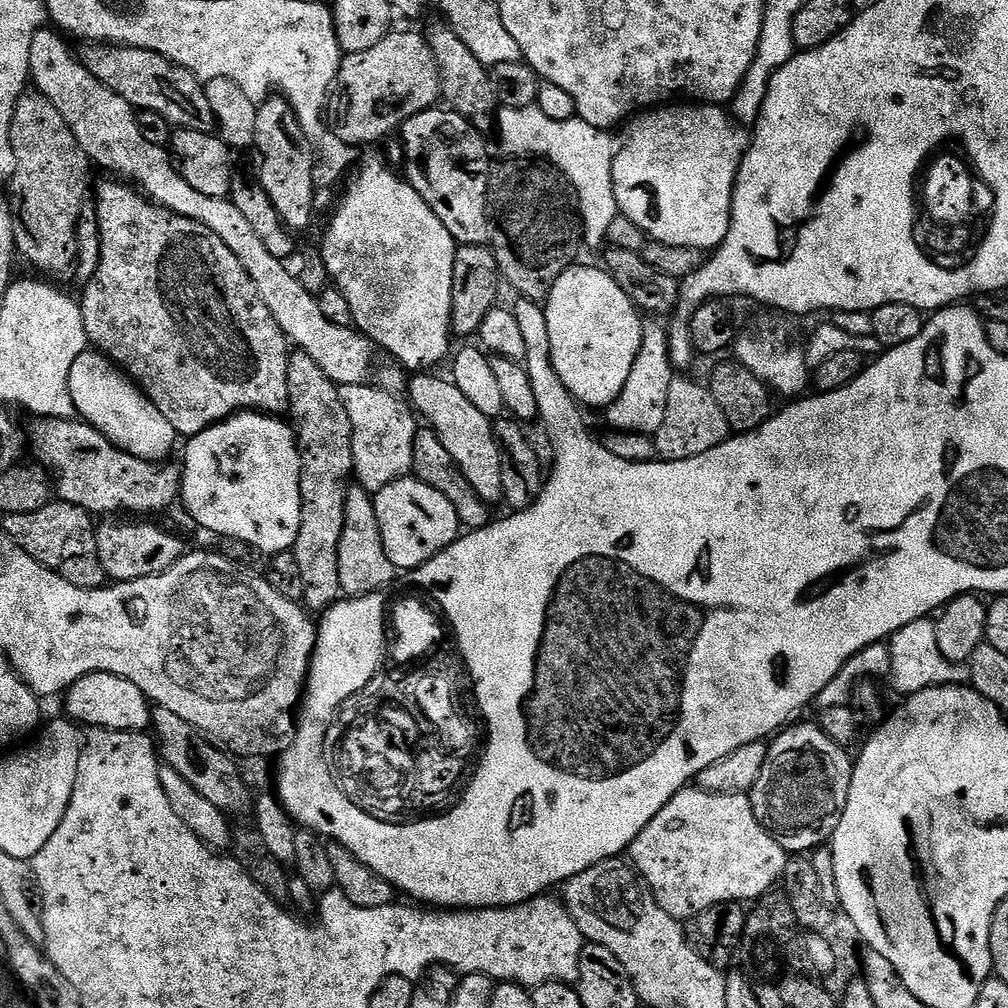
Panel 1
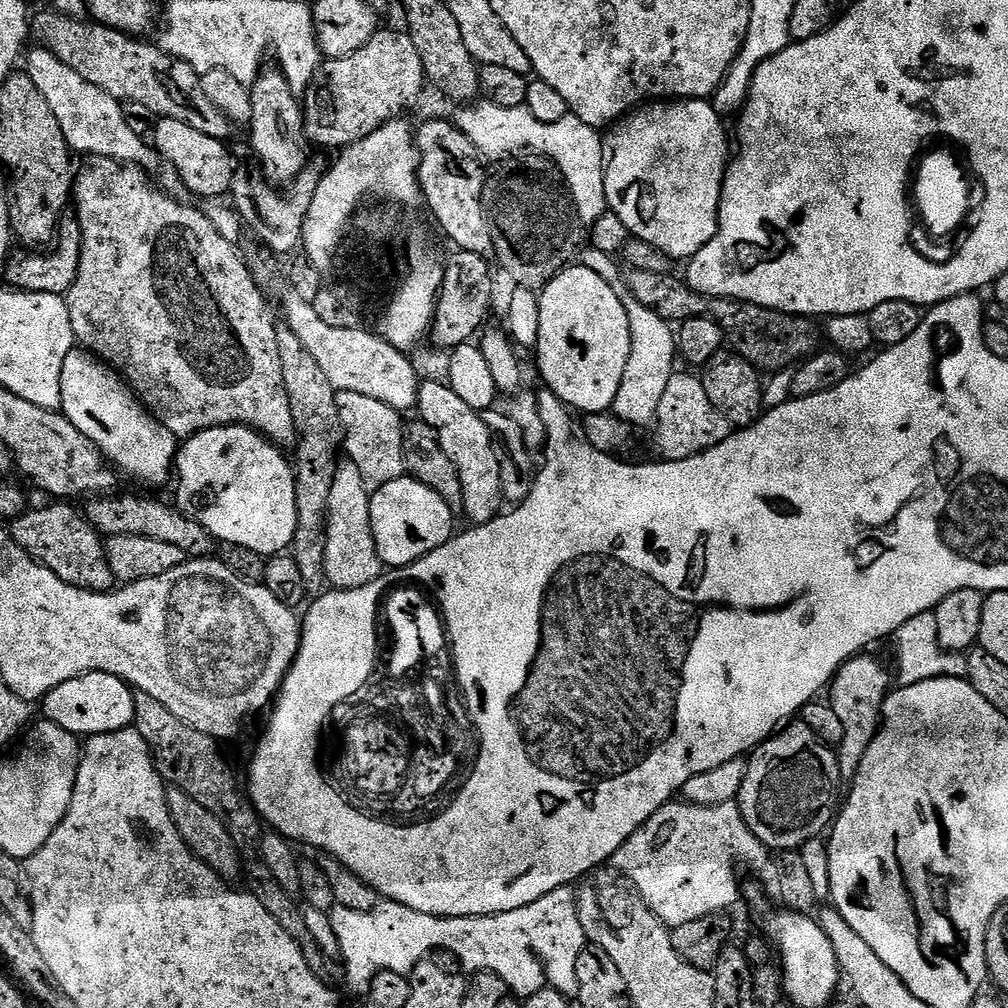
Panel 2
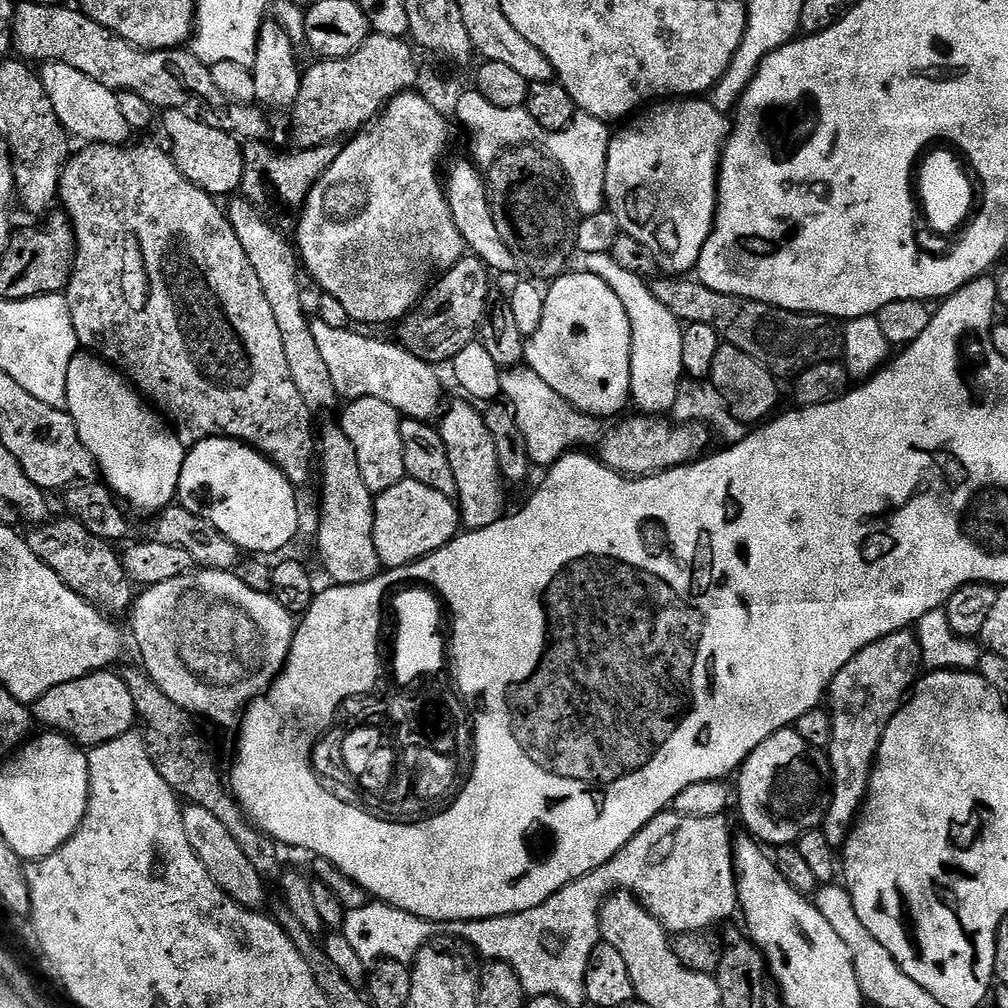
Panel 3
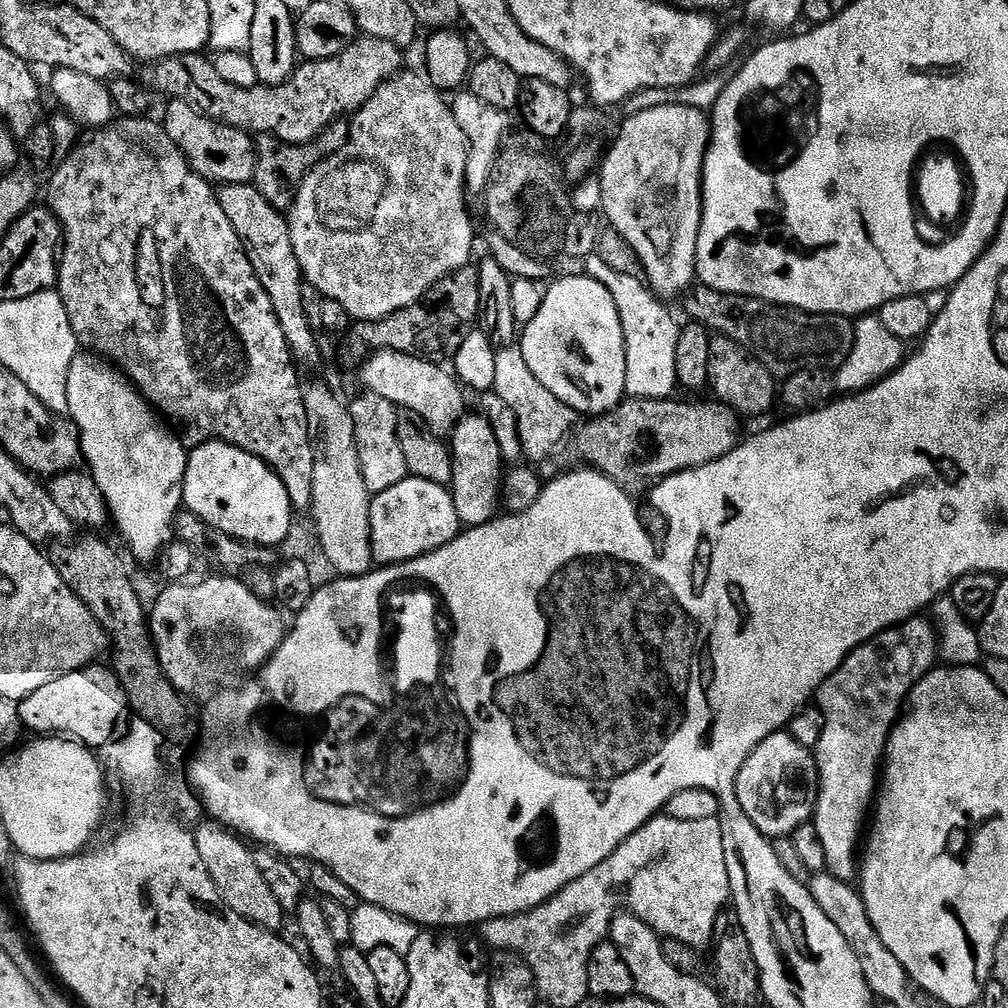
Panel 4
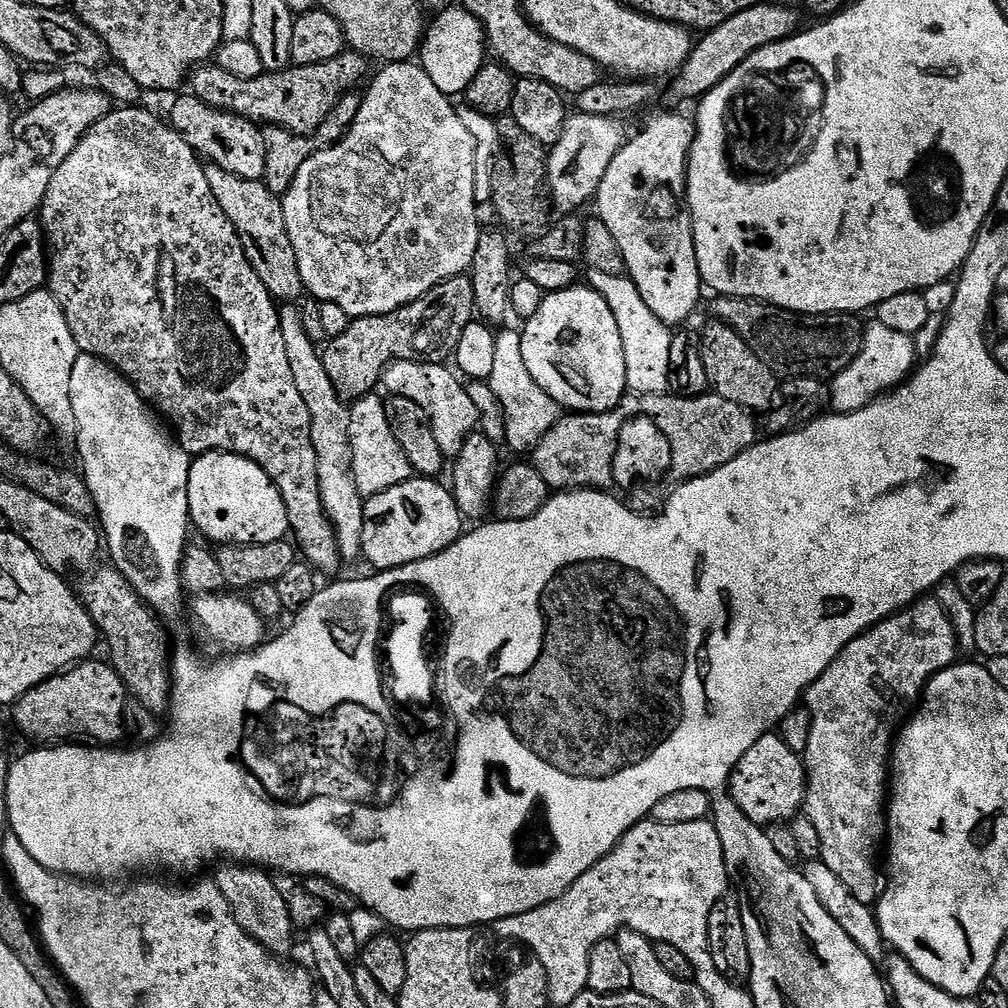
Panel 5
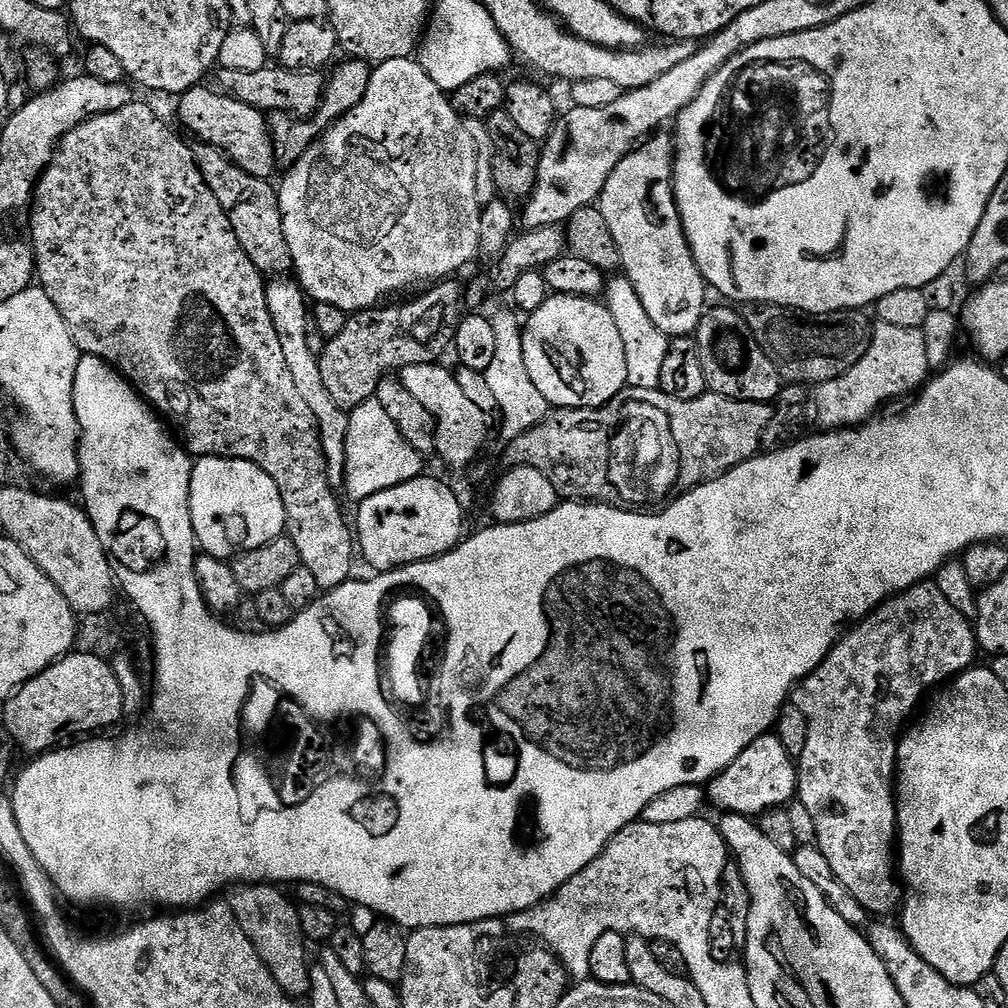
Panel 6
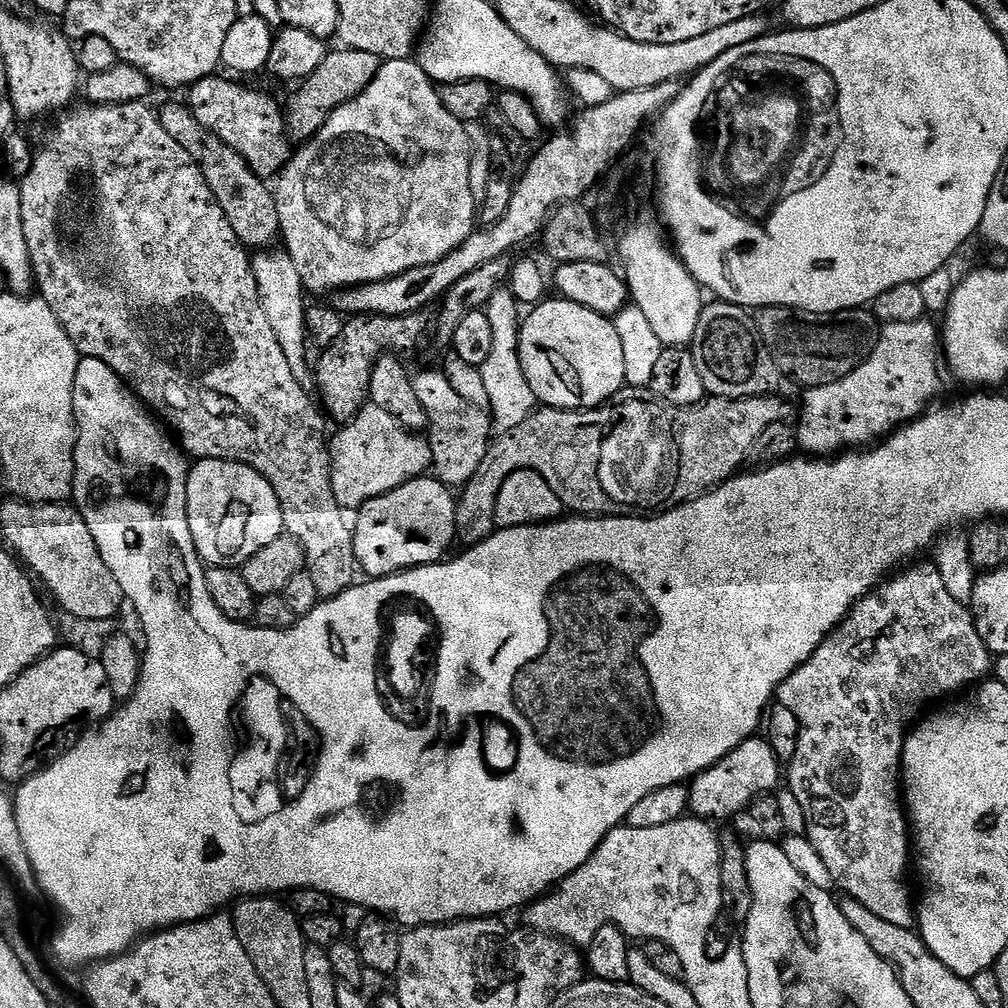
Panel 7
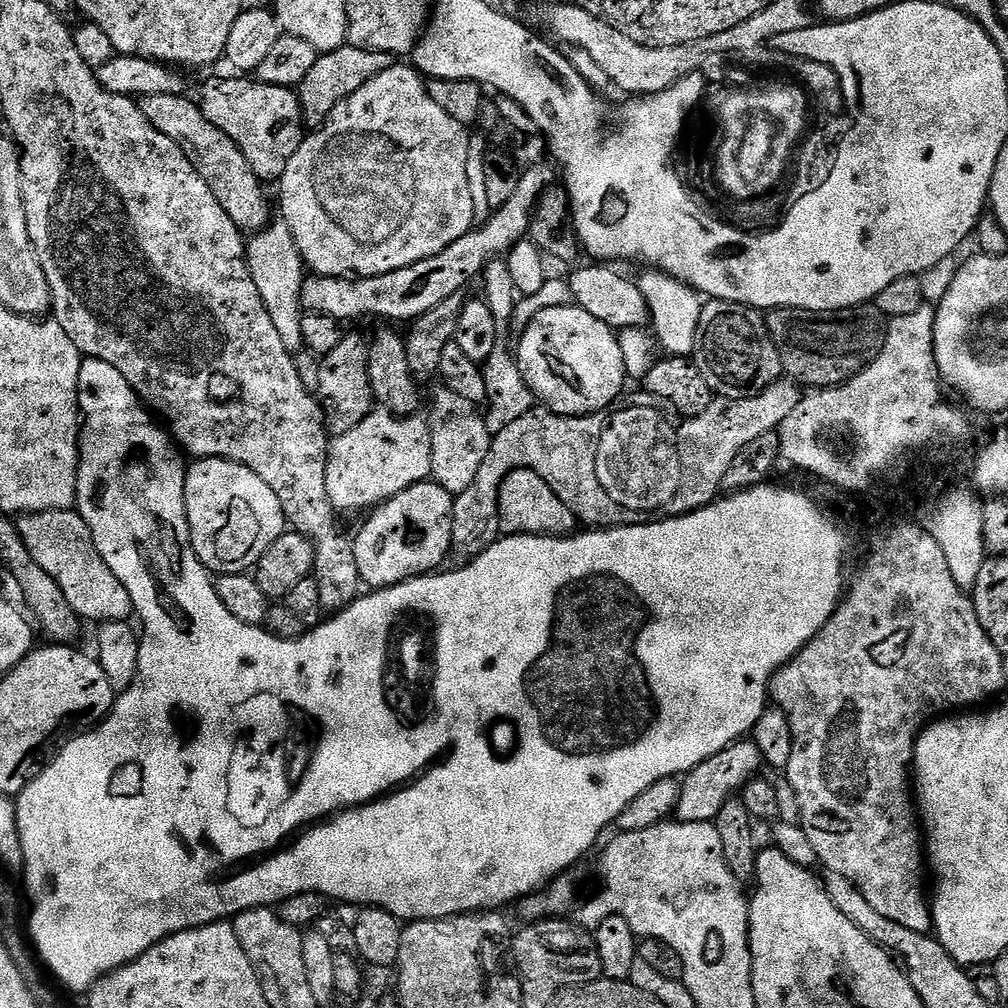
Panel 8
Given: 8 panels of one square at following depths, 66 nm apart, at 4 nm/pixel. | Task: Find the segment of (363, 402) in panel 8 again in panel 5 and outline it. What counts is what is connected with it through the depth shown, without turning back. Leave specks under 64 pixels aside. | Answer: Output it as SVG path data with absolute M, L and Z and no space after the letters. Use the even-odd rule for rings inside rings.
M465 274L455 276L449 280L443 280L438 286L434 286L426 294L422 294L422 298L418 298L414 302L410 302L406 306L402 306L398 310L390 310L390 314L378 314L377 316L357 316L353 319L352 325L347 328L344 333L338 334L338 338L328 340L326 346L328 349L323 349L324 365L326 366L326 374L330 374L330 382L334 382L334 390L340 395L341 400L345 402L355 402L361 400L364 396L375 393L378 385L381 383L385 368L392 364L395 360L414 360L419 358L423 364L444 364L451 361L456 354L458 346L458 338L462 338L462 330L466 330L466 326L473 323L476 316L476 299L474 298L474 286L472 285L471 275Z

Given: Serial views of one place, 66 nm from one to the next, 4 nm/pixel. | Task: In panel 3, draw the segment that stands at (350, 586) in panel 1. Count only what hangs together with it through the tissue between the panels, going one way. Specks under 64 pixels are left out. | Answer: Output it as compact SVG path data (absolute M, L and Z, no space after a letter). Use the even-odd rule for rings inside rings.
M333 426L328 428L324 432L324 437L319 437L318 440L318 460L324 465L320 468L320 537L317 538L316 544L320 547L320 560L324 563L324 568L328 571L328 576L333 585L338 584L361 584L366 582L370 578L379 576L382 571L382 565L378 558L378 550L374 546L374 514L376 513L376 506L374 503L374 493L366 486L366 482L362 482L362 470L358 470L358 454L354 454L354 446L350 446L350 442L346 438L343 428L339 426Z

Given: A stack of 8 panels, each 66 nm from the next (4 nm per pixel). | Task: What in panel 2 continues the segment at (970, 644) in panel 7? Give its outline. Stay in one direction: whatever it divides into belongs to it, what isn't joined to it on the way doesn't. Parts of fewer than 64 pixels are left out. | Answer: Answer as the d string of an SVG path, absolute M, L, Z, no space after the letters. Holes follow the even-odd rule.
M861 654L847 660L836 671L830 685L831 706L838 714L838 718L842 718L842 724L846 726L846 734L842 736L842 742L838 745L840 771L844 774L855 774L860 769L862 758L866 758L866 750L870 750L870 742L874 742L874 738L880 733L884 703L894 684L890 668L868 655L872 654Z

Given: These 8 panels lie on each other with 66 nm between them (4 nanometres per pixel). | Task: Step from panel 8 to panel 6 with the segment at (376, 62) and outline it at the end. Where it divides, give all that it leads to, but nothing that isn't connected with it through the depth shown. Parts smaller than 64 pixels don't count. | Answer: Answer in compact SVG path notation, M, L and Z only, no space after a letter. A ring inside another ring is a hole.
M341 59L327 73L324 97L320 99L318 110L311 118L297 118L288 115L287 112L273 112L268 116L268 130L272 134L276 163L281 169L287 170L296 164L298 158L302 158L302 154L306 154L306 150L315 140L320 139L347 112L354 110L354 106L358 106L358 102L362 102L362 98L366 98L366 86L370 86L372 70L373 65L369 64L367 60Z

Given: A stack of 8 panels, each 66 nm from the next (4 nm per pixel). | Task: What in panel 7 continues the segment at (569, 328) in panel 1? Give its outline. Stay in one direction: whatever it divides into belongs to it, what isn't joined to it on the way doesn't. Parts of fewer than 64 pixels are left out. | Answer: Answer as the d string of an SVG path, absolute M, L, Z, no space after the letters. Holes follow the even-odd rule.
M545 299L523 317L520 326L520 369L537 401L549 408L587 410L607 404L625 387L622 342L609 317L594 314L578 302Z

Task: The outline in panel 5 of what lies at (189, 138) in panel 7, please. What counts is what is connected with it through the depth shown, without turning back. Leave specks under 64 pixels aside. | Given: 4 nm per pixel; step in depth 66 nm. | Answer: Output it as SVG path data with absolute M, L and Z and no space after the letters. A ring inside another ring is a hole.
M208 164L204 173L206 182L210 182L210 191L213 192L214 198L218 198L218 206L222 206L222 214L226 214L226 218L230 218L230 222L242 242L242 250L246 250L246 258L250 258L250 266L254 266L254 274L258 274L258 278L262 278L262 286L266 286L272 299L277 302L296 302L300 295L303 297L306 289L302 282L302 274L298 270L298 258L294 258L294 246L290 246L283 199L274 195L265 186L263 180L238 178L238 174L230 174L230 170L222 170L217 164Z

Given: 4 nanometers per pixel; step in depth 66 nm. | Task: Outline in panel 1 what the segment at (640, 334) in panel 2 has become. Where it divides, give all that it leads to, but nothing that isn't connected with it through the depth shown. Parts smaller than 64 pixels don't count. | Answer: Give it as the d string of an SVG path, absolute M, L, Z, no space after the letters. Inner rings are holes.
M644 324L642 346L638 350L638 358L634 358L630 378L626 378L626 386L620 397L606 409L609 429L617 432L655 434L662 424L666 415L667 395L674 377L674 367L668 349L668 334L665 325L660 324Z

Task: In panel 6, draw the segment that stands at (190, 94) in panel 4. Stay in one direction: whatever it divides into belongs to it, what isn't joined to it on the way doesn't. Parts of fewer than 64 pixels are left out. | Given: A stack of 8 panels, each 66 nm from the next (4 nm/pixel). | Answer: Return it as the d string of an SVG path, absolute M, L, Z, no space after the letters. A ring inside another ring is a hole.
M269 66L262 70L226 70L217 67L215 76L215 87L224 95L238 102L246 102L246 106L254 106L265 114L287 112L297 118L311 118L316 113L320 99L324 97L326 83L320 72L295 72L279 66Z

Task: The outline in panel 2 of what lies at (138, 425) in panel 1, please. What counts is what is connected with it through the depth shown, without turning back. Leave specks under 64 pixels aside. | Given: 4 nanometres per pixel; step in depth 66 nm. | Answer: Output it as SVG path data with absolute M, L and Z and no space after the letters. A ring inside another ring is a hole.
M79 346L66 356L62 396L62 411L68 420L95 442L105 457L120 456L121 469L148 472L152 480L164 480L173 475L178 455L178 439L174 433L140 402L132 388L125 386L108 364Z

